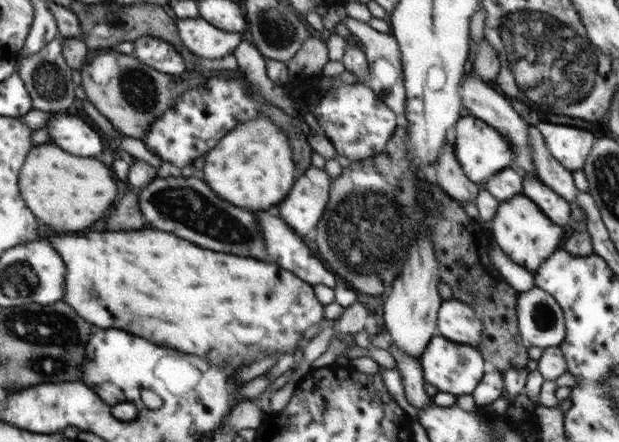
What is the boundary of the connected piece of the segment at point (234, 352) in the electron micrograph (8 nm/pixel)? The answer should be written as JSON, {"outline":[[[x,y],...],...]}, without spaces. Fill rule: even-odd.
{"outline":[[[143,227],[130,232],[66,232],[48,238],[44,229],[42,238],[50,241],[64,259],[67,272],[64,302],[94,329],[126,330],[154,344],[206,358],[210,365],[224,363],[232,356],[244,358],[251,365],[268,357],[268,353],[293,354],[304,332],[325,318],[325,306],[316,298],[313,285],[293,272],[254,258],[202,250],[171,232]],[[90,290],[96,290],[98,297],[92,297]]]}

